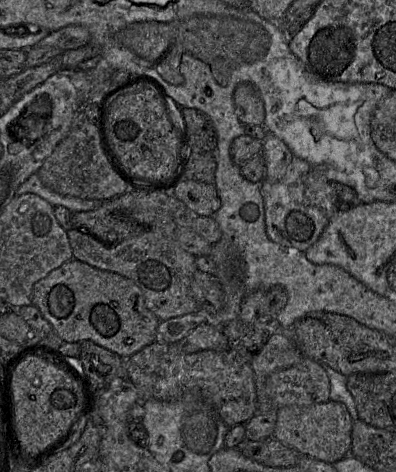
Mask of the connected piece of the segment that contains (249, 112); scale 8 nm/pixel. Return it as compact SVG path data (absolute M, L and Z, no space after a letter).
M245 82L236 88L234 104L236 114L243 124L264 124L266 115L264 102L252 83Z

